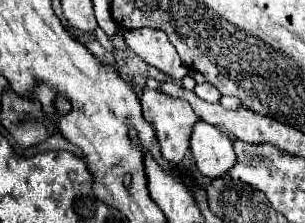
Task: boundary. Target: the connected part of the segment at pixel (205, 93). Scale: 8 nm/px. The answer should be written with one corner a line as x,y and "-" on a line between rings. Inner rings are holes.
202,83
202,85
196,85
194,87
194,93
200,97
200,99
204,99
204,101
208,101
208,103
218,103
220,101
220,91
216,89
216,87
212,87
210,83

